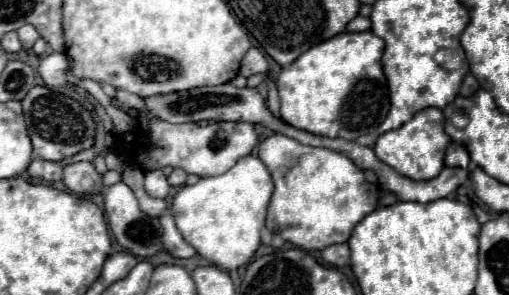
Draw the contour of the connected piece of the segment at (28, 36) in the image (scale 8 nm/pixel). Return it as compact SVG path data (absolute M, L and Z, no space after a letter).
M24 25L18 29L18 37L20 37L20 43L22 43L22 49L32 49L32 45L36 43L36 39L40 37L38 31L32 27L32 25Z

